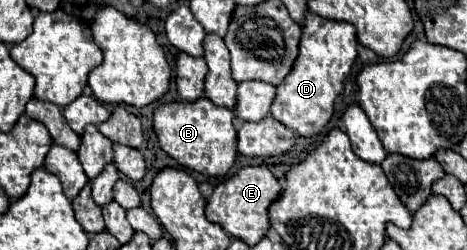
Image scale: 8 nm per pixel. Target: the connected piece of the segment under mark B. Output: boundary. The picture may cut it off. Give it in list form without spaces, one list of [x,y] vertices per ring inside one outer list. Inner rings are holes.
[[[198,99],[196,103],[166,103],[154,111],[154,131],[160,147],[176,159],[182,167],[188,167],[206,177],[224,177],[236,161],[236,127],[234,113],[230,109],[214,105],[210,99]]]

